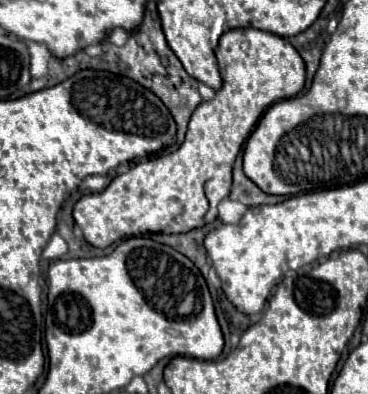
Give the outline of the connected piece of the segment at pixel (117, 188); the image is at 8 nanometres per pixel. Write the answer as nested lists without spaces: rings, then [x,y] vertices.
[[[253,27],[231,29],[221,35],[215,55],[217,55],[221,77],[223,77],[223,87],[215,93],[205,83],[199,83],[199,93],[207,103],[201,103],[193,111],[193,115],[189,119],[187,135],[185,135],[185,141],[181,143],[181,147],[177,147],[169,155],[151,157],[147,161],[133,165],[127,173],[117,175],[107,185],[105,191],[83,195],[75,203],[73,219],[79,225],[79,229],[83,231],[83,237],[87,239],[87,243],[91,243],[93,247],[103,249],[103,247],[111,245],[113,241],[119,241],[123,237],[133,237],[133,235],[187,233],[191,229],[203,227],[203,215],[207,213],[203,185],[207,181],[207,173],[215,165],[233,167],[233,161],[235,161],[237,153],[241,151],[241,145],[245,143],[249,133],[255,129],[255,125],[257,125],[259,117],[263,115],[263,111],[267,109],[267,105],[273,105],[281,99],[289,99],[289,97],[297,95],[305,85],[305,63],[303,63],[301,55],[289,41],[285,41],[279,35],[259,31]]]

